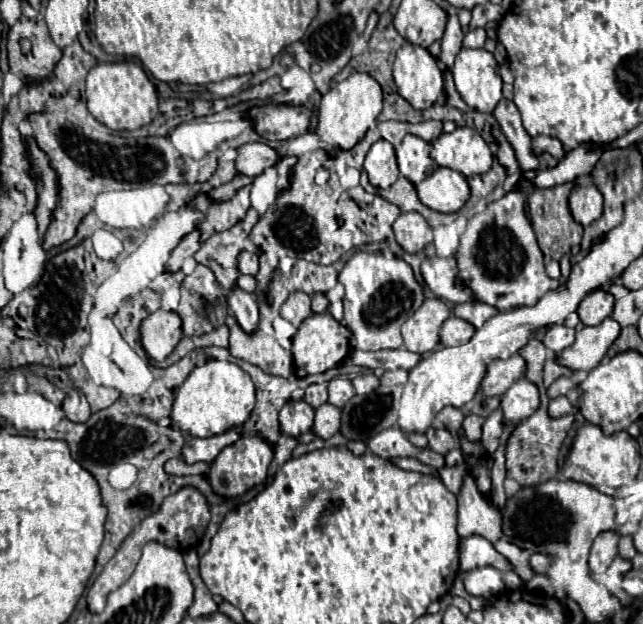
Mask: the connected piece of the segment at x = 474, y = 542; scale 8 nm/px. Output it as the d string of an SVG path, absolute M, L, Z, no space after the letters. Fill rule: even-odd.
M480 534L464 538L460 548L460 568L466 570L474 566L494 566L500 572L512 570L512 564L494 548L494 544L488 538Z

